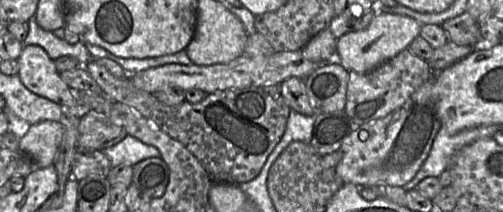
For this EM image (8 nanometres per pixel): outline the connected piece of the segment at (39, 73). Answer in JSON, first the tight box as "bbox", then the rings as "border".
{"bbox":[17,44,102,118],"border":[[[31,44],[31,45],[24,45],[23,46],[23,49],[22,49],[22,52],[20,54],[20,56],[18,57],[17,59],[18,61],[18,66],[19,66],[19,72],[18,72],[18,75],[22,81],[22,83],[29,89],[31,90],[33,93],[41,96],[41,97],[45,97],[51,101],[53,101],[54,103],[58,104],[61,106],[62,108],[62,114],[63,114],[63,109],[65,110],[65,114],[67,115],[72,115],[72,116],[75,116],[77,118],[81,118],[83,117],[84,115],[86,115],[88,112],[90,111],[94,111],[94,112],[100,112],[100,109],[102,107],[102,99],[100,99],[98,96],[96,96],[95,94],[91,93],[91,92],[86,92],[86,91],[79,91],[79,90],[76,90],[76,89],[73,89],[73,88],[70,88],[61,78],[60,76],[60,73],[57,71],[56,69],[56,66],[55,66],[55,63],[54,63],[54,60],[52,60],[49,55],[47,54],[47,52],[39,45],[35,45],[35,44]]]}

